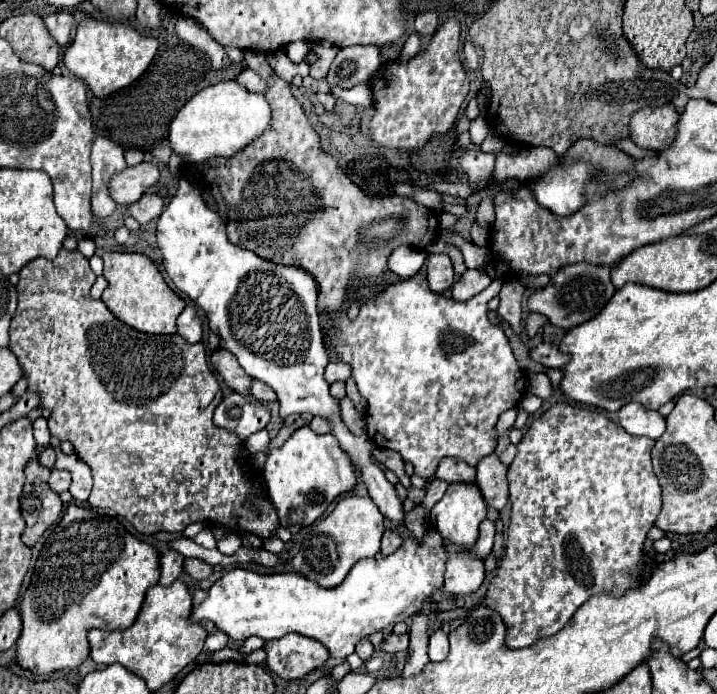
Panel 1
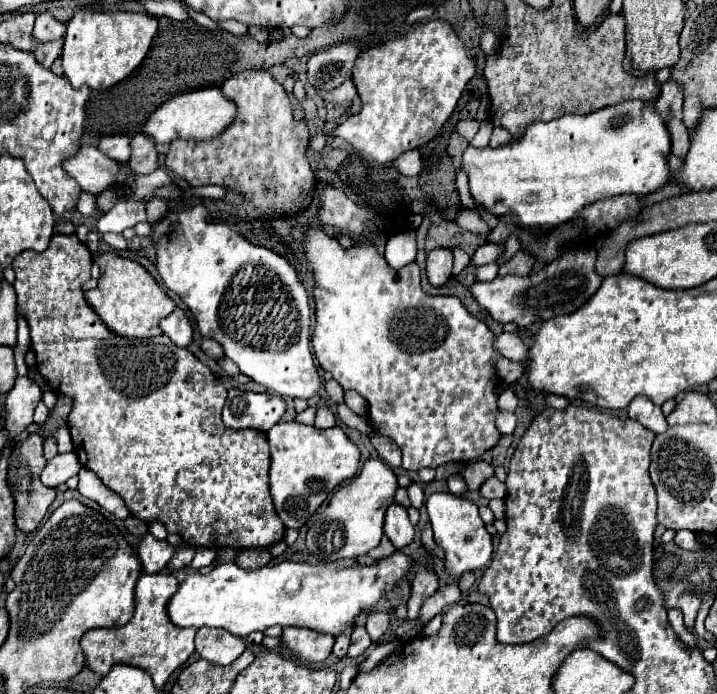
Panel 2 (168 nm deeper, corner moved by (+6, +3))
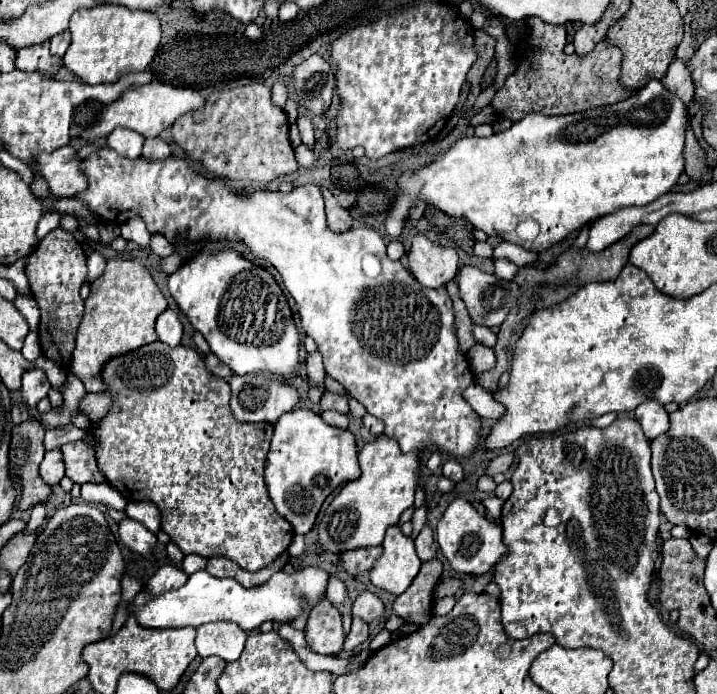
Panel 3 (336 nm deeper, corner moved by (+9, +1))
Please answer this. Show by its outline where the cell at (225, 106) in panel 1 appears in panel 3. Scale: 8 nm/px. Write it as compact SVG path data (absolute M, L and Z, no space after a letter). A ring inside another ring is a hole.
M152 81L148 85L142 85L142 87L134 87L134 89L128 89L118 101L110 103L104 113L98 117L98 123L84 131L82 137L84 139L96 139L96 137L106 137L108 133L112 133L112 129L116 127L128 127L144 137L158 137L164 129L168 129L178 117L182 115L188 115L188 113L196 113L196 111L202 111L206 105L206 99L194 91L194 89L182 89L182 87L172 87L172 85L166 85L166 83L158 83L158 81Z

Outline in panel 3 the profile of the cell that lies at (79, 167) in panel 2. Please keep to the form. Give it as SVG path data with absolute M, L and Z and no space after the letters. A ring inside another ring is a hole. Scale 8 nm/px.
M70 145L60 147L52 153L38 155L38 169L56 197L76 197L84 191L88 179L82 173L80 165L82 159Z

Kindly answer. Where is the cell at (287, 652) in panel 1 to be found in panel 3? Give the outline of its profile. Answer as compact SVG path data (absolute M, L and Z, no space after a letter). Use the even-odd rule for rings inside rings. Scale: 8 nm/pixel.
M326 599L320 609L312 609L304 627L306 641L312 651L320 655L338 655L342 651L342 615Z

